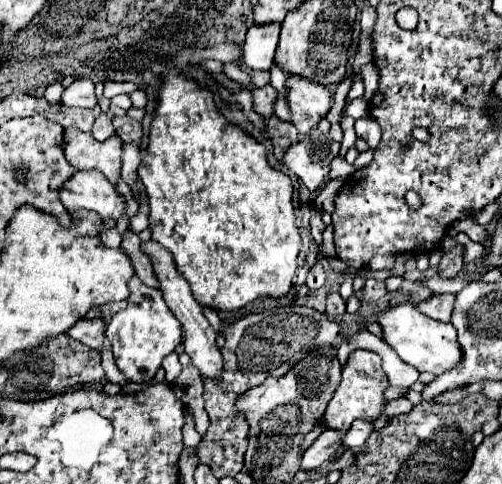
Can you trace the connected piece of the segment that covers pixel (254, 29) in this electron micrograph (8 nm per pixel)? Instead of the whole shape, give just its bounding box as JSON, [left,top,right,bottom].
[242,24,280,70]

